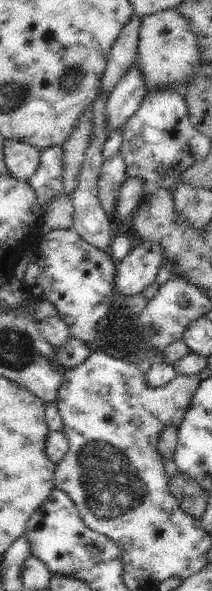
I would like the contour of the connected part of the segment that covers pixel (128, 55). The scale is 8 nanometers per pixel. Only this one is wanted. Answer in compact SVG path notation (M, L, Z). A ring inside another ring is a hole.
M133 16L116 38L101 81L101 94L108 93L110 96L116 84L123 79L130 66L137 62L137 47L140 41L139 31L142 22L142 19Z

